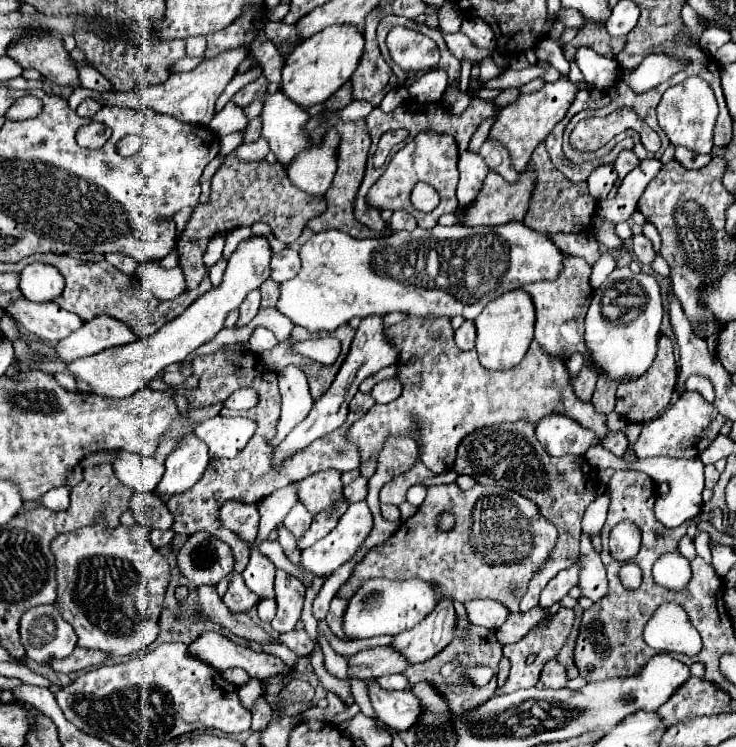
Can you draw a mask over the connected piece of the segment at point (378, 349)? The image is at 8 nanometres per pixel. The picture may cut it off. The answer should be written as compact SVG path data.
M371 315L369 319L363 319L359 329L357 329L357 335L353 339L353 345L349 349L349 355L347 359L343 361L335 381L331 383L331 387L327 389L327 393L323 393L323 397L319 397L313 405L313 409L309 411L309 415L279 443L279 447L275 449L275 461L281 461L285 459L287 455L299 451L299 449L305 449L307 445L311 445L311 441L331 433L333 429L341 427L347 419L347 411L349 411L349 401L353 399L353 395L357 393L359 389L359 383L363 379L367 379L369 375L377 373L379 369L383 367L389 367L397 363L397 347L393 347L393 343L389 343L389 339L385 339L385 325L383 325L383 317L381 315Z

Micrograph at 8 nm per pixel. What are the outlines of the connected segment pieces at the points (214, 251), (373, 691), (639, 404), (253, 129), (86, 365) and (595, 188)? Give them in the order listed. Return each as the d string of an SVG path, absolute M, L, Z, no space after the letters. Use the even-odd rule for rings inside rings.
M219 233L219 235L215 235L215 237L209 242L203 257L203 260L208 260L207 263L205 263L205 265L207 265L207 271L211 269L211 265L215 265L215 261L219 261L222 257L225 238L225 233Z
M373 679L367 681L367 685L369 685L369 697L373 703L373 709L377 711L379 719L385 725L393 727L395 731L407 731L421 719L423 707L421 707L421 701L413 695L413 691L409 689L407 693L385 691Z
M661 337L659 339L659 349L657 349L657 357L651 365L651 369L639 377L637 381L629 383L629 385L619 385L617 387L617 405L615 405L615 411L623 417L627 417L627 421L631 423L647 423L651 419L655 419L661 411L667 409L669 401L671 401L671 393L673 393L673 387L675 387L675 381L677 381L677 361L673 357L673 343L669 337Z
M253 119L245 131L245 137L243 137L243 143L253 143L261 137L261 121L259 119Z
M257 235L249 241L243 241L227 265L223 283L219 287L211 289L207 295L201 295L177 319L169 321L165 327L161 327L155 335L151 335L147 339L139 339L139 341L123 345L123 347L113 347L113 349L101 351L97 355L75 359L75 361L67 363L67 371L75 379L85 381L91 387L91 393L95 393L95 395L109 397L109 399L123 399L123 397L133 395L135 391L143 389L149 379L159 375L167 365L183 361L187 355L197 351L203 343L213 339L223 329L223 321L225 321L227 313L237 309L249 291L259 289L261 283L269 279L271 255L273 255L273 251L265 237Z
M601 165L601 167L597 167L589 175L589 179L587 179L589 191L591 191L591 195L597 201L601 201L601 199L607 197L607 193L611 191L611 187L613 187L615 181L617 181L617 171L613 169L613 165Z

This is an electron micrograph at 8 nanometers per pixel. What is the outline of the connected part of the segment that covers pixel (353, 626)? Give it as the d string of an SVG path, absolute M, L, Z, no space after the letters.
M369 579L359 591L351 597L345 611L343 629L349 639L369 639L377 635L397 635L401 631L413 629L425 615L429 615L439 603L437 593L423 579L407 581L387 581L387 579Z

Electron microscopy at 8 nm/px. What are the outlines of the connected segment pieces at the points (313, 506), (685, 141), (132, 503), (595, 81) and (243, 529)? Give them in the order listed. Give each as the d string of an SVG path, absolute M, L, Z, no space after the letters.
M325 469L297 481L297 497L313 515L341 501L343 499L341 489L343 489L341 471L337 469Z
M687 77L681 83L669 87L657 107L659 127L665 131L669 141L677 147L687 147L701 155L713 149L713 125L717 119L717 101L711 87L701 77Z
M133 493L129 499L129 511L135 523L149 529L171 529L173 515L155 493Z
M581 47L577 51L577 67L581 69L589 87L599 89L599 91L607 91L609 87L613 87L613 83L617 81L617 73L619 73L615 59L597 55L589 47Z
M225 501L219 509L221 525L235 531L243 541L253 543L259 529L257 505L247 505L241 501Z

